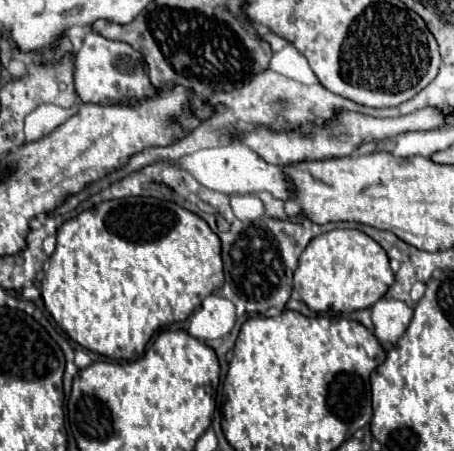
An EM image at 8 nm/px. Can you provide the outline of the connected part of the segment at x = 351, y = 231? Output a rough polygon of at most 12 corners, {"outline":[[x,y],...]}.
{"outline":[[357,228],[315,236],[293,288],[313,312],[371,308],[393,284]]}

